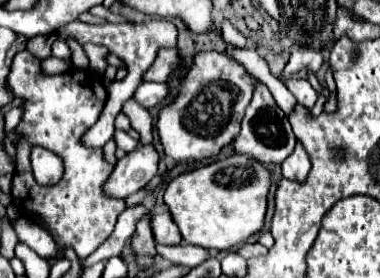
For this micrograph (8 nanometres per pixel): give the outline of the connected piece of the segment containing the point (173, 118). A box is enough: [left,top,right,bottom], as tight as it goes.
[157,51,255,159]

